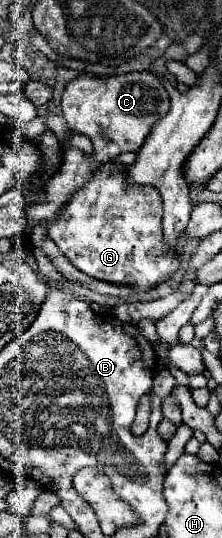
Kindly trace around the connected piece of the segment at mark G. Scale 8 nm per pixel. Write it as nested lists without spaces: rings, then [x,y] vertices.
[[[118,162],[100,164],[90,180],[62,206],[58,220],[44,222],[44,226],[48,236],[56,242],[58,250],[80,272],[106,282],[132,284],[138,290],[142,288],[146,292],[156,284],[172,278],[180,264],[176,260],[176,250],[166,250],[162,242],[162,196],[158,196],[158,190],[154,186],[130,186],[126,180],[128,166],[122,166]]]

